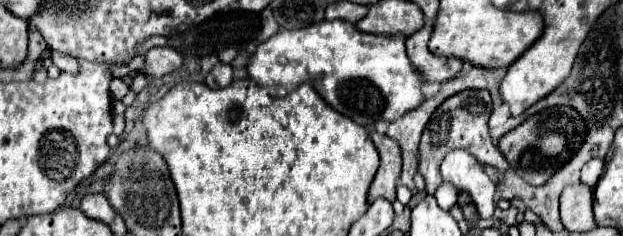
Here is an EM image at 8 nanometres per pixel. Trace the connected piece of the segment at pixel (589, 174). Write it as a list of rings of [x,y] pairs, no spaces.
[[[594,158],[594,160],[586,162],[584,168],[582,168],[582,182],[588,184],[588,186],[596,186],[602,170],[604,170],[604,160]]]

